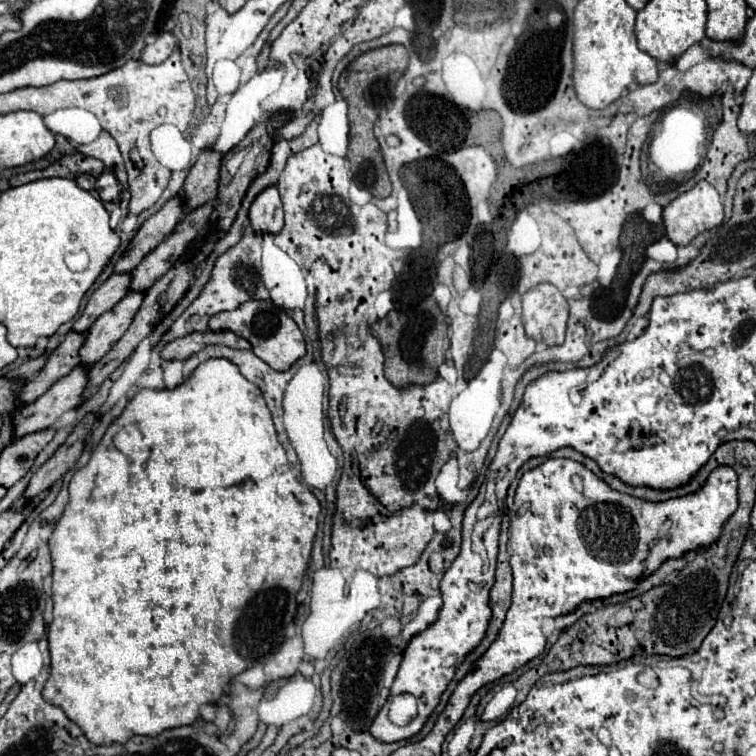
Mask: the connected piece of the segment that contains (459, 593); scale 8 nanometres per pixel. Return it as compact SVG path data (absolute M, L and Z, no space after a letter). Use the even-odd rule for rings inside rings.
M478 497L464 513L464 529L462 529L462 551L450 565L450 569L444 573L440 581L440 593L444 599L444 607L440 609L438 621L430 625L426 631L418 633L406 647L400 671L394 679L394 685L390 689L390 697L398 693L412 693L418 699L418 717L406 725L406 727L396 727L388 721L388 703L380 709L372 723L372 737L382 743L396 743L402 739L410 739L416 733L420 733L422 725L428 721L436 705L440 703L442 693L446 691L448 683L452 681L456 669L462 665L466 655L470 655L480 641L486 637L486 631L490 627L492 619L492 609L490 609L490 599L488 593L494 585L494 571L496 571L496 555L498 555L498 535L500 535L500 511L494 509L484 497ZM492 517L492 527L484 535L484 547L486 553L478 555L472 553L472 531L478 521L470 519L488 519ZM476 583L484 583L482 591L476 591Z

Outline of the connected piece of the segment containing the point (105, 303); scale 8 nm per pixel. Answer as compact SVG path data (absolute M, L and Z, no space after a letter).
M114 273L108 281L104 281L88 299L82 317L74 323L74 331L84 333L92 327L92 323L106 311L110 311L120 299L124 299L130 291L132 275L130 273Z

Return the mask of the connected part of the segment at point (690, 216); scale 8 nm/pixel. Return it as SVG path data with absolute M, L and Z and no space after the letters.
M708 181L682 193L664 207L666 235L674 245L688 245L702 231L714 229L724 219L722 199Z

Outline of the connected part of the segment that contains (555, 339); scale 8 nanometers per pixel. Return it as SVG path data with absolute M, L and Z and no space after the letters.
M550 283L536 285L522 295L522 325L526 337L546 347L564 343L568 323L568 301Z

